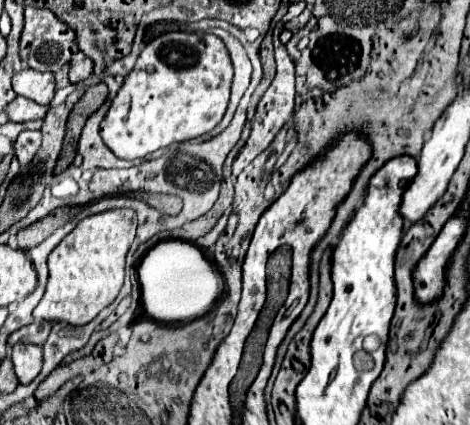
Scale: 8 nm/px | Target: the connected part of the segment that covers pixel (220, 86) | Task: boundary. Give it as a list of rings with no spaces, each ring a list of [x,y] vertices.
[[[178,31],[178,33],[164,33],[156,37],[152,43],[148,43],[142,49],[134,69],[128,73],[124,85],[120,87],[118,95],[114,97],[100,125],[100,135],[106,147],[120,159],[140,159],[172,143],[188,141],[212,131],[226,113],[232,75],[234,75],[234,67],[228,49],[222,43],[222,39],[218,39],[216,35]]]

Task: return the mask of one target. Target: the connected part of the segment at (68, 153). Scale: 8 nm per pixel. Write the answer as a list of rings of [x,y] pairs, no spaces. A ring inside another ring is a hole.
[[[98,83],[98,85],[88,87],[84,97],[74,105],[74,109],[68,117],[68,129],[66,129],[66,137],[64,137],[62,155],[58,159],[58,163],[64,163],[64,167],[60,167],[60,169],[66,169],[70,165],[70,161],[74,161],[76,147],[78,147],[78,137],[82,133],[82,125],[106,101],[106,97],[108,97],[106,83]]]

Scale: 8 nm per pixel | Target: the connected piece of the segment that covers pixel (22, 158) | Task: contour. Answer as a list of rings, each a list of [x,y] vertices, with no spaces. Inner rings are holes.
[[[26,129],[26,131],[22,131],[18,135],[18,139],[14,143],[14,151],[16,151],[16,157],[18,157],[22,167],[26,167],[32,161],[36,149],[40,147],[40,141],[42,141],[42,133],[40,131],[28,131]]]

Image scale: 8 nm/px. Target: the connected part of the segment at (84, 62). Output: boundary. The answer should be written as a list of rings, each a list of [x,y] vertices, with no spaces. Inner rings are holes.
[[[78,51],[70,61],[70,83],[76,85],[76,83],[88,79],[88,75],[92,73],[92,67],[94,67],[94,63],[82,51]]]

